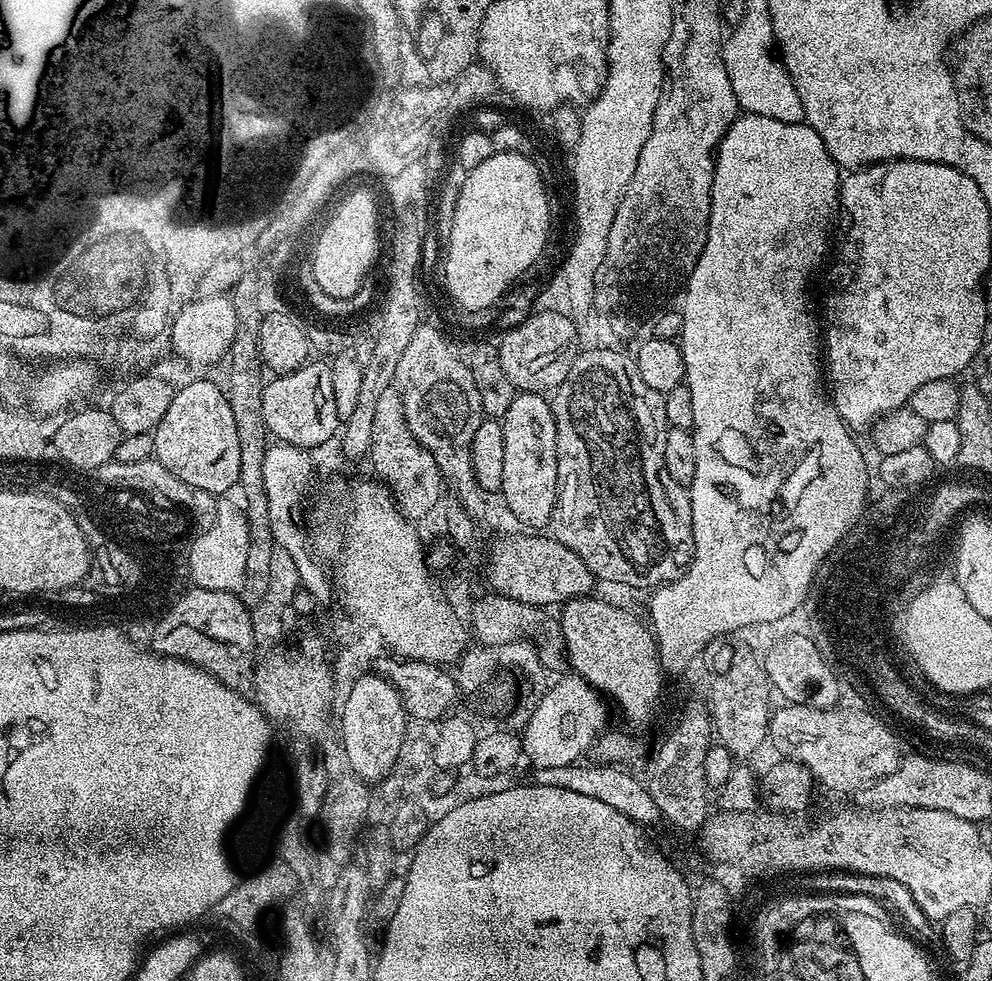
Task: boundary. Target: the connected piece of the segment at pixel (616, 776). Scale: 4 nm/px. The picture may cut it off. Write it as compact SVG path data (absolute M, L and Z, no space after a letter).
M584 762L559 766L553 768L534 768L530 776L531 783L540 786L557 786L558 789L573 790L574 793L585 794L587 797L596 798L612 806L622 814L626 814L642 826L656 826L663 823L663 816L654 798L650 797L647 785L640 779L634 778L626 769L611 764L593 764L586 766Z

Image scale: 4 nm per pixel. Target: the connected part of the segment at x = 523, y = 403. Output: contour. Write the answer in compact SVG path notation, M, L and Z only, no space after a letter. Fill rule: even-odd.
M530 392L516 397L510 410L502 417L504 429L504 467L499 495L504 496L504 504L512 511L516 520L525 524L525 529L540 530L549 523L556 505L558 482L558 462L556 461L556 427L552 405L547 395Z

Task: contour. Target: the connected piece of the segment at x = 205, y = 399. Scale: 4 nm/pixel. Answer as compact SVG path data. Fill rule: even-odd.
M192 380L189 384L179 385L174 394L174 402L170 402L170 410L166 410L166 414L162 417L162 422L158 422L156 431L156 455L155 459L162 462L162 466L166 466L166 470L170 470L170 474L174 474L174 478L182 478L182 482L186 482L193 490L200 494L228 494L231 488L235 489L239 482L239 446L237 427L234 424L233 411L230 408L230 402L224 396L223 387L219 383L217 385L212 380Z

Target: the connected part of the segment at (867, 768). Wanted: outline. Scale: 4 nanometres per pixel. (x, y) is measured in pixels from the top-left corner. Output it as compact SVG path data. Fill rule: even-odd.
M785 703L784 708L780 708L771 713L768 722L768 740L770 744L780 751L779 755L786 760L802 762L806 770L810 770L816 779L817 785L822 789L829 788L832 792L856 792L873 784L876 780L886 778L888 774L894 774L898 770L902 756L901 753L888 754L887 747L890 748L897 741L897 733L888 736L888 733L876 724L875 720L868 716L859 715L856 712L836 710L830 708L811 708L805 704Z

